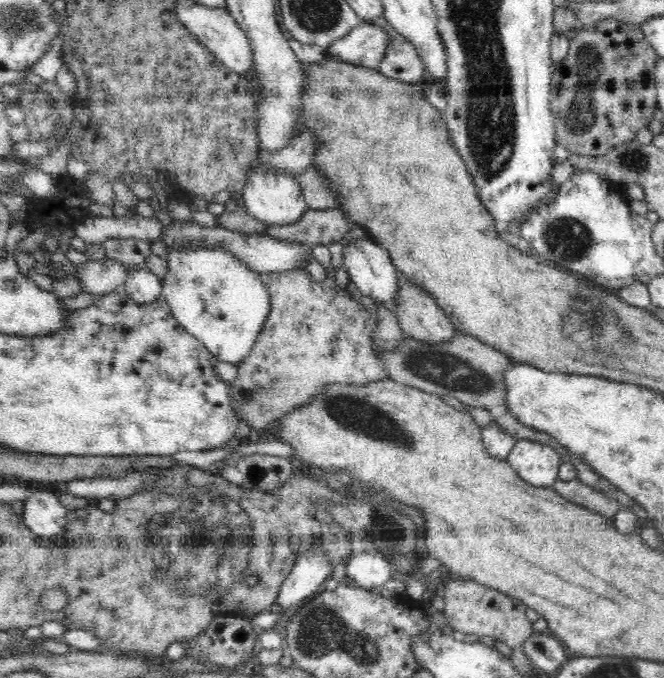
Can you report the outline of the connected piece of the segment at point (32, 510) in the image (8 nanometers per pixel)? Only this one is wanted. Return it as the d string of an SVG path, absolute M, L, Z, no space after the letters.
M34 487L22 503L23 522L38 537L57 535L66 526L69 511L54 493Z

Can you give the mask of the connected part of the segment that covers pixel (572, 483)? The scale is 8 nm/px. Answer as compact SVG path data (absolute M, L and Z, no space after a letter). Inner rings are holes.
M559 478L552 484L552 487L566 500L606 515L606 517L614 518L615 514L622 508L617 500L610 499L603 492L594 490L591 486L580 482L577 478L568 481Z

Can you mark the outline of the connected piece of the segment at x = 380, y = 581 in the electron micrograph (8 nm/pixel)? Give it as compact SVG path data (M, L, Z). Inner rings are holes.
M374 550L358 556L350 555L346 561L346 581L362 589L381 589L386 581L392 579L392 572L396 570L386 557Z

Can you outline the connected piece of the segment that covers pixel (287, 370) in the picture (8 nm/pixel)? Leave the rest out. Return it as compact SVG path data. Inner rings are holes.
M305 270L259 275L270 295L270 314L250 354L237 365L238 375L230 384L231 407L238 422L244 420L251 428L251 438L258 438L260 434L270 435L270 426L276 420L280 420L294 408L308 404L310 398L320 394L320 390L324 390L324 386L328 384L364 386L368 382L389 378L386 367L374 352L371 339L378 322L377 313L368 310L360 300L352 299L347 288L340 287L335 279L326 278L322 282L316 282Z

